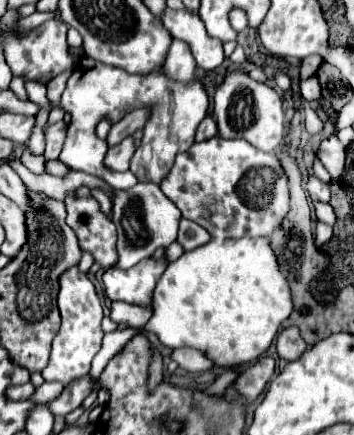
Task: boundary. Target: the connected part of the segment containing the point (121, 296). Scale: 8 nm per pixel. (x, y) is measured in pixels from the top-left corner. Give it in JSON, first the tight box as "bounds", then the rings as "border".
{"bounds":[102,256,168,308],"border":[[[162,256],[138,262],[130,270],[108,268],[102,278],[106,296],[112,302],[126,302],[142,308],[152,308],[152,290],[168,264],[168,258]]]}

